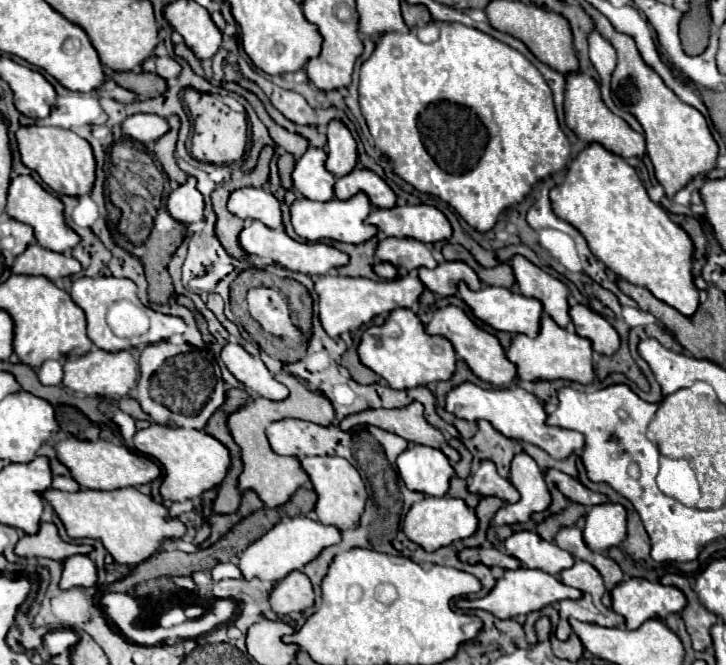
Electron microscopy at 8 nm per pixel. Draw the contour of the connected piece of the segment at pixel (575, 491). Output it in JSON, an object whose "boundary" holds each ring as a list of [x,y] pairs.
{"boundary":[[[548,470],[546,472],[546,480],[548,482],[554,482],[558,486],[558,490],[570,500],[570,502],[576,502],[576,504],[584,504],[584,506],[594,506],[594,504],[602,504],[602,502],[608,502],[608,498],[604,494],[598,494],[598,492],[592,492],[588,490],[586,486],[582,486],[576,478],[560,472],[560,470]]]}

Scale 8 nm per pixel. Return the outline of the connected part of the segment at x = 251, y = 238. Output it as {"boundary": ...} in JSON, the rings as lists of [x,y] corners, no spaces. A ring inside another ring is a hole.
{"boundary":[[[250,220],[246,222],[244,230],[240,232],[238,236],[238,244],[240,248],[248,254],[248,256],[260,256],[260,258],[270,258],[272,262],[288,268],[288,270],[294,270],[294,272],[302,272],[302,274],[308,274],[308,276],[322,276],[342,264],[346,264],[348,256],[344,252],[338,252],[334,246],[328,246],[324,242],[298,242],[298,240],[292,240],[282,228],[268,228],[264,226],[262,222],[258,220]]]}

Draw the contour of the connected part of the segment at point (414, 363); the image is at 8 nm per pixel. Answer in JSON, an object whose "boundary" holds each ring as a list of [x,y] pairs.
{"boundary":[[[406,308],[390,312],[390,320],[394,320],[402,332],[398,338],[384,338],[378,326],[368,328],[362,334],[358,356],[366,368],[382,376],[388,382],[388,386],[394,390],[428,386],[428,384],[452,378],[454,366],[456,366],[456,352],[446,338],[426,334],[418,316]]]}

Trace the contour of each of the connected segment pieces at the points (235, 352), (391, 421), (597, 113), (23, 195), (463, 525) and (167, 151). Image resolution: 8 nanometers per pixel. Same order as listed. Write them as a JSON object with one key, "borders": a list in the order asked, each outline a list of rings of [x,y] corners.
{"borders":[[[[228,342],[220,352],[222,362],[232,372],[232,376],[242,382],[248,390],[268,398],[268,400],[284,400],[288,396],[288,388],[274,380],[260,358],[250,356],[238,342]]],[[[412,402],[410,406],[400,408],[400,410],[366,410],[366,412],[358,412],[358,414],[346,416],[340,422],[340,428],[350,430],[352,426],[358,426],[358,424],[370,424],[370,426],[382,428],[386,432],[398,434],[408,442],[438,448],[448,456],[448,460],[452,464],[456,464],[460,460],[460,454],[452,446],[448,446],[442,432],[438,428],[430,426],[424,420],[424,408],[422,408],[420,402]]],[[[568,72],[566,74],[566,92],[564,92],[564,112],[566,112],[566,126],[584,142],[592,144],[598,142],[606,150],[622,156],[622,158],[640,158],[646,150],[644,136],[634,132],[622,118],[612,114],[600,98],[598,84],[584,72]]],[[[16,176],[10,182],[8,188],[8,204],[6,204],[6,214],[18,222],[24,222],[28,226],[34,228],[34,236],[38,240],[38,244],[42,248],[54,250],[54,252],[68,252],[72,250],[78,242],[80,236],[76,232],[72,232],[66,224],[64,224],[64,216],[62,216],[62,202],[58,200],[58,196],[46,192],[32,176]]],[[[426,496],[420,502],[412,504],[412,508],[408,510],[408,514],[404,518],[402,530],[412,542],[422,546],[426,552],[434,552],[442,546],[450,546],[456,540],[464,540],[464,538],[472,536],[476,532],[476,526],[478,526],[478,518],[476,518],[474,510],[466,506],[464,500],[450,498],[450,496],[442,496],[442,498]]],[[[170,116],[168,124],[170,124],[170,130],[162,138],[156,140],[154,152],[156,152],[164,172],[168,174],[168,178],[176,180],[178,184],[182,184],[188,176],[178,168],[176,158],[174,158],[174,146],[176,146],[176,138],[178,138],[178,130],[180,130],[180,118],[178,116]]]]}

